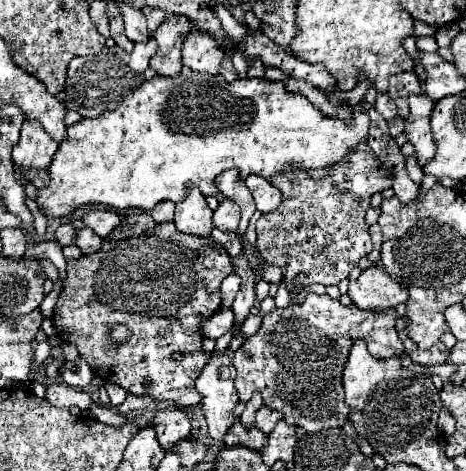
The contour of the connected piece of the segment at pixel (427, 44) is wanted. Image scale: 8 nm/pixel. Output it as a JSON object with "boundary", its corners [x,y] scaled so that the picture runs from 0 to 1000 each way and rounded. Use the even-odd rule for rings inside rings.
{"boundary":[[[901,76],[893,85],[893,100],[897,106],[925,113],[938,108],[940,93],[936,93],[931,76]]]}

